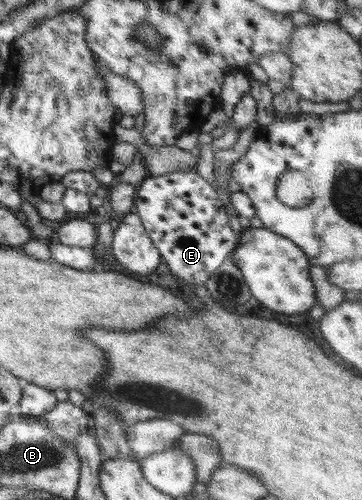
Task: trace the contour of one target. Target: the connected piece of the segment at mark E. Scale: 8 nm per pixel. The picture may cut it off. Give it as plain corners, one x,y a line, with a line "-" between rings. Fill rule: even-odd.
175,171
174,173
144,179
137,188
135,210
142,217
143,226
148,234
148,237
150,237
154,247
156,247
156,249
158,249
160,252
162,259
166,261
168,269
170,269
172,275
175,275
180,282
186,281
188,285
205,285
205,283
208,281
208,278
223,264
223,261
237,246
237,237
234,235
232,227
228,224
228,213
222,204
222,200
218,198
216,190
214,190
214,188
208,182
206,182
206,180
204,180
204,178
202,178
197,171

